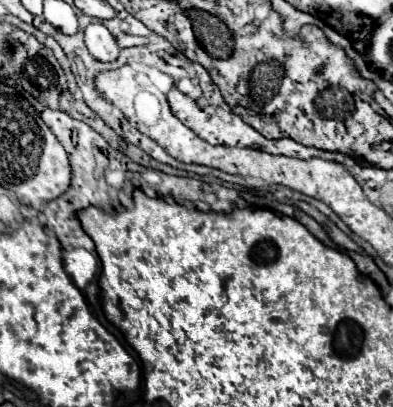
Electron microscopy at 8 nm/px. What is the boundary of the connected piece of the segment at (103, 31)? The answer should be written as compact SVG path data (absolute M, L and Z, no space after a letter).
M93 22L85 28L85 44L99 62L115 62L119 58L117 42L101 22Z

